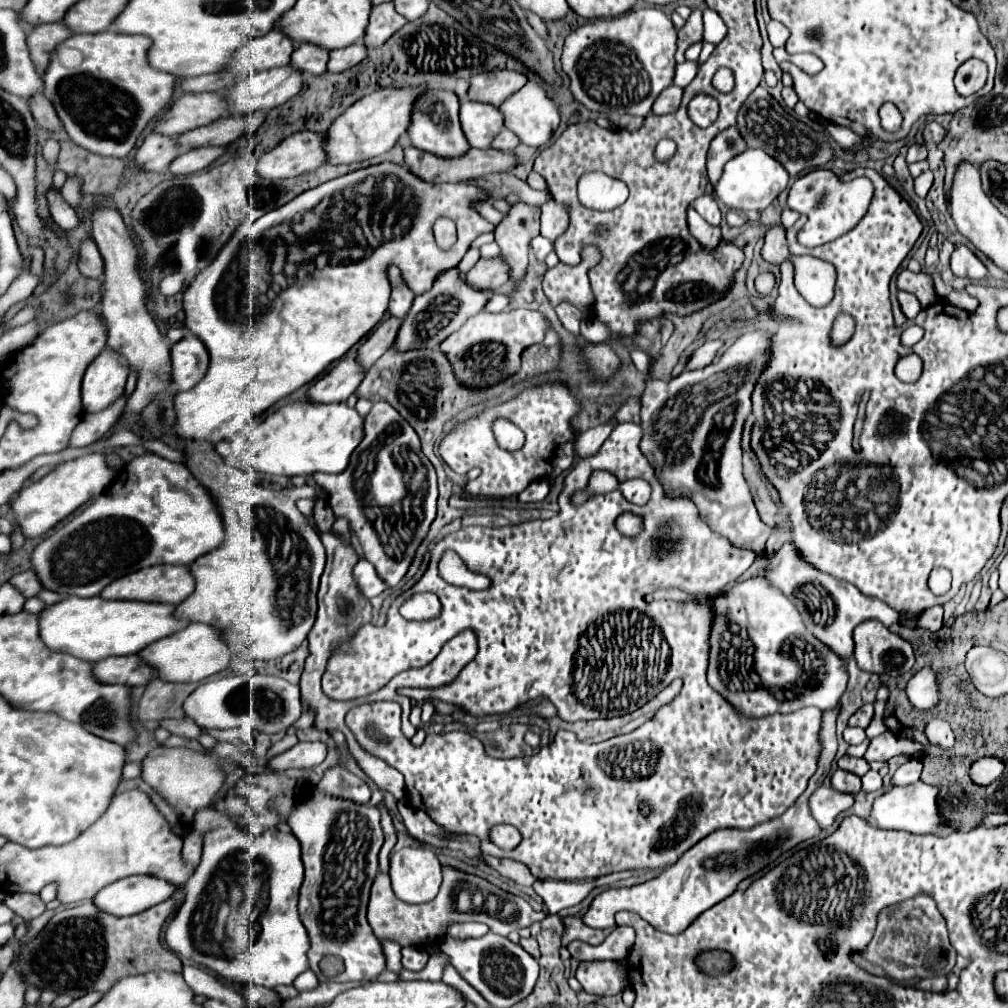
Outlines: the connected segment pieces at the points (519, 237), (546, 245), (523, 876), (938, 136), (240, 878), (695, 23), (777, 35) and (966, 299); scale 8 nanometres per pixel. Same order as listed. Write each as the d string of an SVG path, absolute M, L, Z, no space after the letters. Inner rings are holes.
M504 195L510 201L510 211L494 229L496 243L500 245L512 277L520 279L528 267L528 245L540 233L540 211L534 205L520 201L514 195Z
M536 237L534 239L534 255L542 261L542 259L546 259L546 255L552 251L552 241L548 241L548 239L544 239L544 237Z
M484 855L484 861L486 861L492 869L496 869L500 875L516 881L518 885L532 887L532 883L536 881L536 879L532 877L532 873L528 871L528 867L526 867L526 865L520 865L520 863L516 863L516 861L498 859L498 857L488 857L488 855Z
M928 123L926 125L926 129L924 129L926 143L936 143L938 145L944 137L946 137L946 131L944 131L942 125L938 125L938 123Z
M210 807L194 815L192 829L206 831L204 853L200 865L184 887L184 903L168 925L168 949L216 971L230 983L262 985L266 989L292 985L300 973L308 971L306 953L310 949L308 933L298 915L298 891L304 879L304 867L296 837L274 829L264 833L264 837L252 839L234 821ZM248 929L252 929L252 945L248 945Z
M694 9L692 15L688 17L686 25L678 31L678 51L676 51L676 61L678 63L684 63L684 53L690 45L702 41L702 33L704 33L704 27L702 27L702 11Z
M770 21L770 23L766 25L766 29L768 29L768 37L770 37L772 47L784 47L784 45L786 45L786 41L788 41L788 37L790 37L790 31L788 31L782 23Z
M952 291L946 295L946 301L960 307L960 309L966 309L966 311L976 311L978 309L978 299L968 295L966 291Z

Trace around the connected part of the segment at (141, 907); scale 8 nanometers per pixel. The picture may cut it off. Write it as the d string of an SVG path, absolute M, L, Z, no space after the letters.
M132 875L104 887L94 897L94 903L100 907L100 911L106 911L110 915L136 915L170 899L174 891L176 885L170 881L148 875Z

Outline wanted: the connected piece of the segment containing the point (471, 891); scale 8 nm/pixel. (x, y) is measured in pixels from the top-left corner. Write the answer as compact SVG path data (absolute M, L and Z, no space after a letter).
M444 867L444 881L440 887L440 893L430 901L422 905L410 905L400 901L392 887L390 887L390 875L378 873L370 891L370 903L368 903L368 923L378 939L392 939L398 941L402 947L424 947L426 943L438 941L446 927L456 921L480 921L490 927L492 933L508 935L510 931L530 927L534 921L540 921L542 915L536 913L528 901L522 897L510 895L496 885L488 883L482 877L468 875L462 871L456 871L452 867Z

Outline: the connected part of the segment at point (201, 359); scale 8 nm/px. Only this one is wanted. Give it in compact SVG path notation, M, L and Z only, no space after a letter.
M186 335L170 351L170 375L178 391L192 389L208 369L208 351L194 335Z

